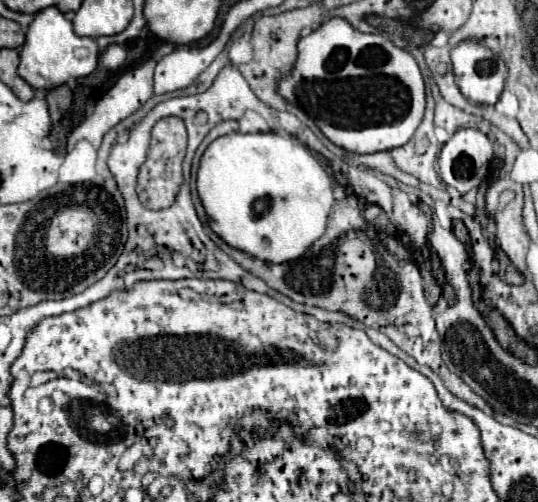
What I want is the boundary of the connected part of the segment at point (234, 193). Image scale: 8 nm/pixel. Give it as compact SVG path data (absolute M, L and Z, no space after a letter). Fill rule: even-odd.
M232 132L216 138L200 158L196 188L212 232L232 248L270 264L300 258L326 232L326 222L334 206L332 182L318 160L294 136L276 132Z

